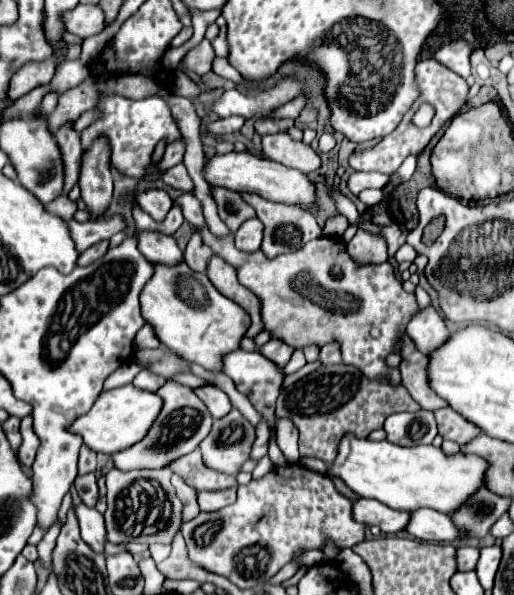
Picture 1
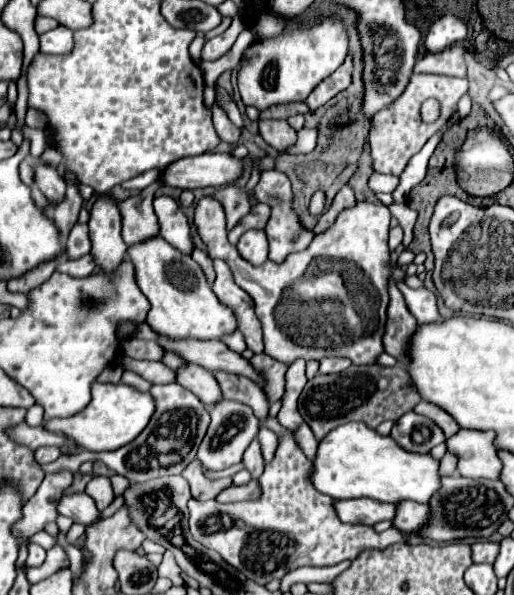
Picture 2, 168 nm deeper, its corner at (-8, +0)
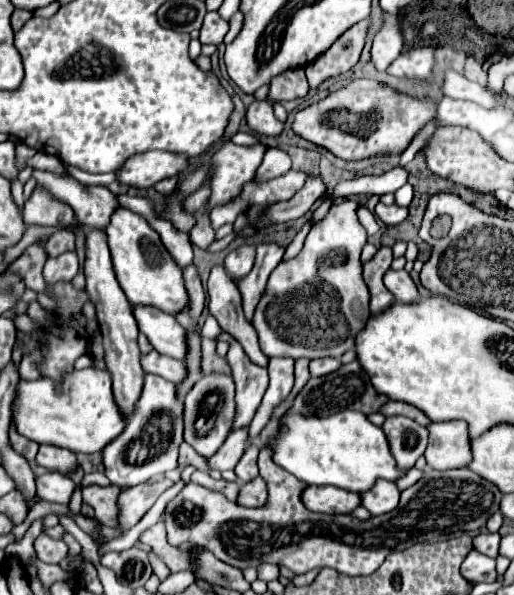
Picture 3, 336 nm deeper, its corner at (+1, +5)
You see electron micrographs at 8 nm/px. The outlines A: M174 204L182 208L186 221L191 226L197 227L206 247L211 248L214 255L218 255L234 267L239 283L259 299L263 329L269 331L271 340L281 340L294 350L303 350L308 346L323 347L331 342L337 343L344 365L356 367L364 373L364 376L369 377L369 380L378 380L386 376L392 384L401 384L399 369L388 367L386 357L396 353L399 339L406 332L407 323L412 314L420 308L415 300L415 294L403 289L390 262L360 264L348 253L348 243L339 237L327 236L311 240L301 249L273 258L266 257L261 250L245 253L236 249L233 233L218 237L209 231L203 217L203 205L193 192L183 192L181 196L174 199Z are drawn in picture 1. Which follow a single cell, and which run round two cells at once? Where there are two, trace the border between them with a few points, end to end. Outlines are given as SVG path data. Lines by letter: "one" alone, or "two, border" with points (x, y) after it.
A: one

